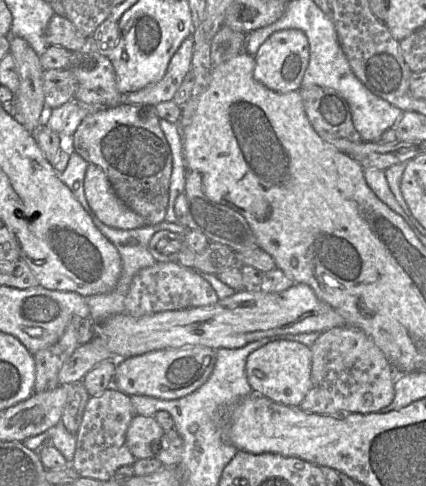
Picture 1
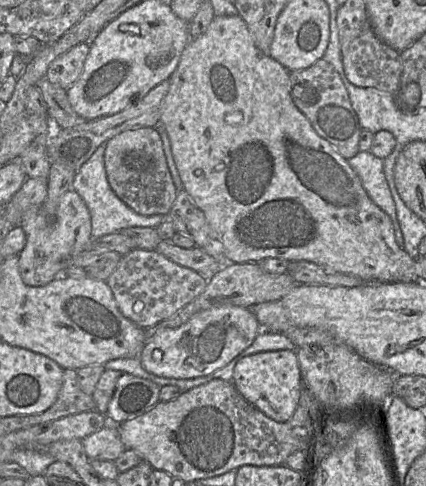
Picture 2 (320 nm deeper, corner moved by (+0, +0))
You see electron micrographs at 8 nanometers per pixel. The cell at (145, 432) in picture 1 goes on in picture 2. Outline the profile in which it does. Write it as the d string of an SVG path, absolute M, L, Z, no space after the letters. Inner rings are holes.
M118 425L103 427L81 440L84 451L90 460L114 462L126 450L120 438Z

